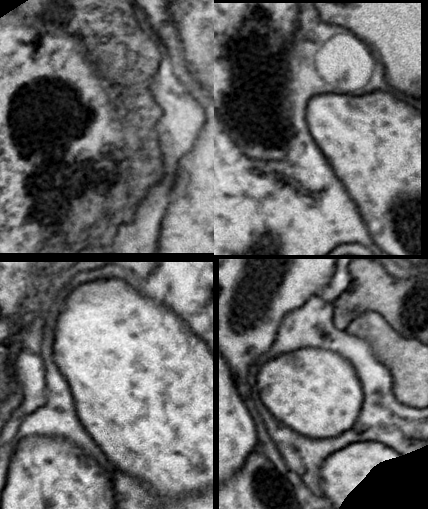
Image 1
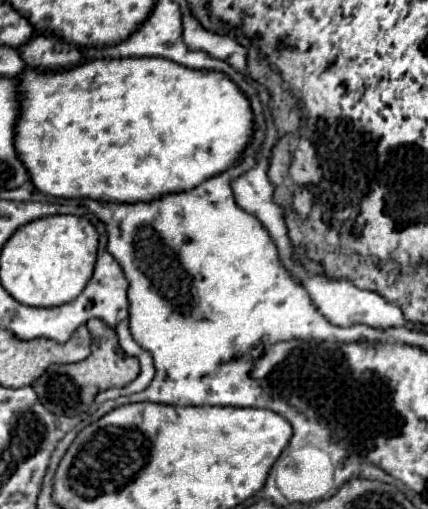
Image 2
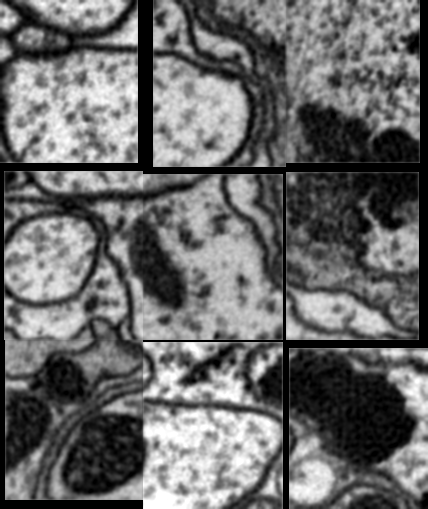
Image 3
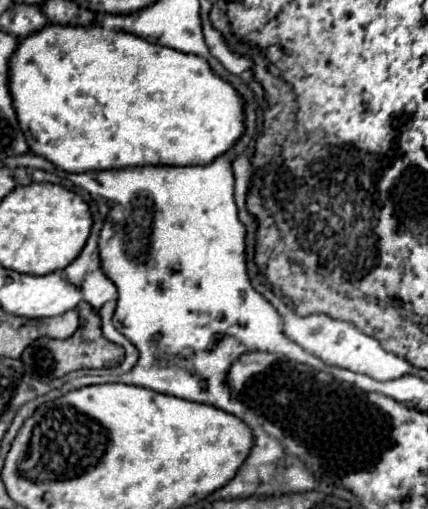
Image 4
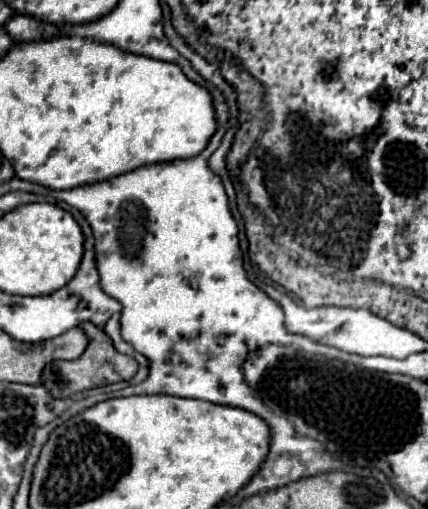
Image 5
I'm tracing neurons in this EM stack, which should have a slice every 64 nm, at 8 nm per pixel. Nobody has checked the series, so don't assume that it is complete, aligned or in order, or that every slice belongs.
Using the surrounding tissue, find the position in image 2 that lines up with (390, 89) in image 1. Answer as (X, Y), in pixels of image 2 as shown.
(257, 499)

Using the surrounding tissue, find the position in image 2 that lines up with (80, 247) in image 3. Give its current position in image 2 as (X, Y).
(76, 247)

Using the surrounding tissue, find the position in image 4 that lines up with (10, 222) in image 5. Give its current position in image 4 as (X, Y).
(16, 194)

